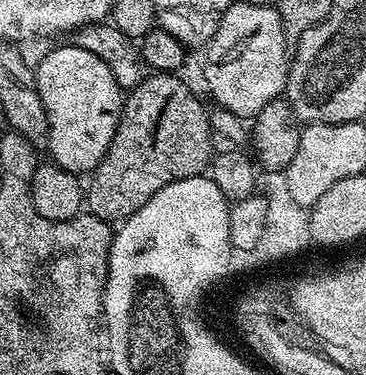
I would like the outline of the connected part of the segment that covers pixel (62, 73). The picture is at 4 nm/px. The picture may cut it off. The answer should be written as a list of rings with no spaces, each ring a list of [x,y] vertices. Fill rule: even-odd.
[[[66,44],[42,56],[35,81],[49,121],[48,157],[67,172],[88,175],[103,160],[121,119],[123,91],[111,68],[99,56]]]

